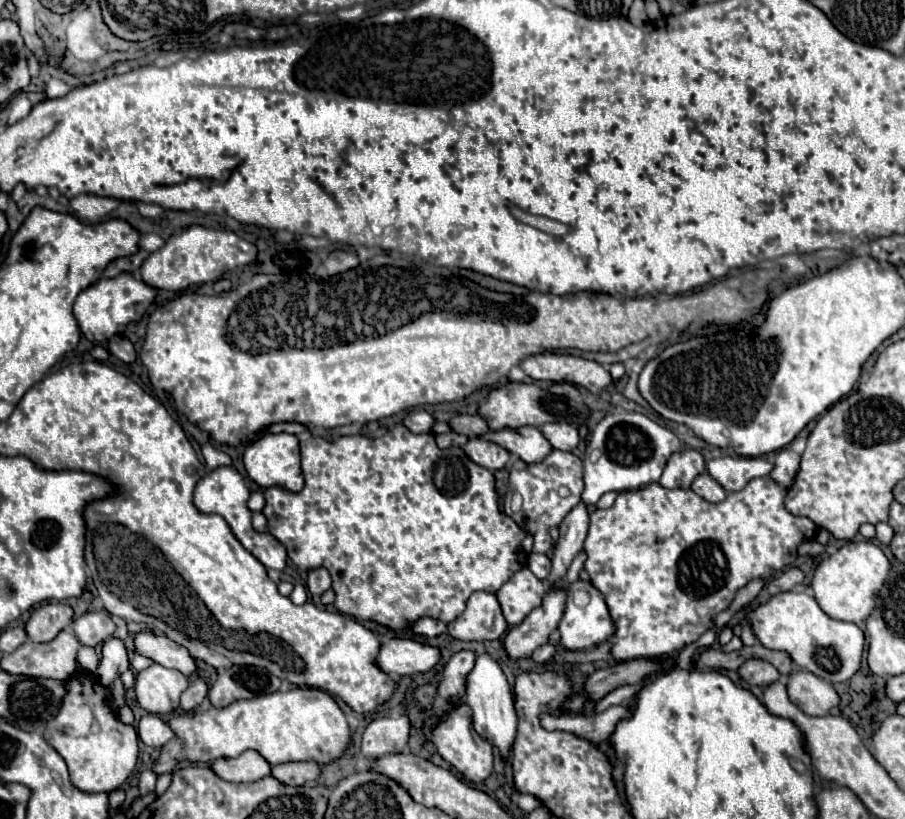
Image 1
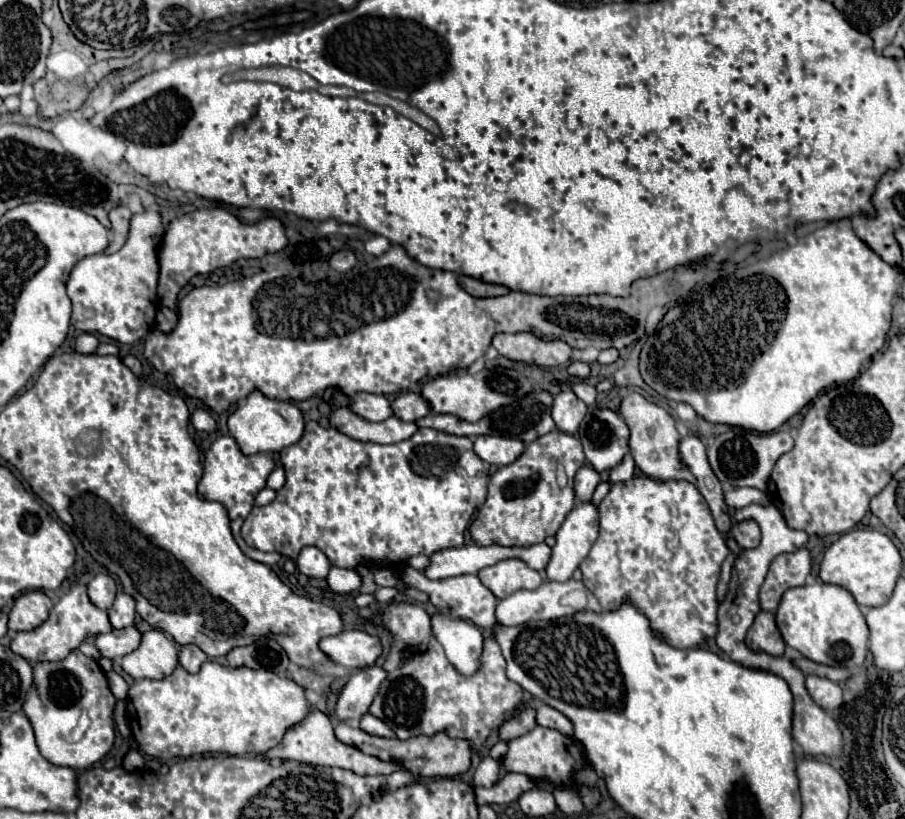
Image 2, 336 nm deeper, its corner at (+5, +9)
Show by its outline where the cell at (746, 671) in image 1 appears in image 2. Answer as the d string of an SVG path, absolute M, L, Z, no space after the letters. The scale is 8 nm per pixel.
M760 611L746 633L746 645L756 651L766 651L774 657L784 655L784 639L776 625L776 615L770 611Z

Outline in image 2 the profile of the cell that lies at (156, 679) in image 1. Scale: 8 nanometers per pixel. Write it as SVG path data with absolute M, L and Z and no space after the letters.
M162 631L142 633L138 649L122 657L122 669L132 679L164 679L178 665L178 647Z

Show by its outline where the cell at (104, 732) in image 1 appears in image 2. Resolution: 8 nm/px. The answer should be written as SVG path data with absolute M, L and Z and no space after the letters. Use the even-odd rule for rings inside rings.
M74 649L64 661L38 661L34 663L34 683L26 693L22 705L26 717L30 719L40 753L54 765L64 765L70 769L88 769L98 763L114 745L114 705L116 699L108 689L106 675L102 667L86 657L80 649ZM60 707L82 707L90 717L90 727L80 741L70 741L68 731L62 725Z

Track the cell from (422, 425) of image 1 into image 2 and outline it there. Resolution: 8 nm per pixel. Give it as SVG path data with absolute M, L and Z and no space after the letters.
M374 393L352 395L348 407L366 421L384 421L392 415L390 401L384 395L374 395Z

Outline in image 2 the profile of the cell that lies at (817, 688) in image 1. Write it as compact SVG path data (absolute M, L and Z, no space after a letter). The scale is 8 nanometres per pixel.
M806 677L806 689L816 705L820 705L826 711L834 711L842 705L842 689L838 683L828 681L824 677Z

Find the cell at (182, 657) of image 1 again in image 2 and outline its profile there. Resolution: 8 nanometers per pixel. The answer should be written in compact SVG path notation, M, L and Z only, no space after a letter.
M124 627L124 629L114 629L104 635L96 635L96 647L100 649L102 657L116 659L132 653L140 645L140 633L136 627Z

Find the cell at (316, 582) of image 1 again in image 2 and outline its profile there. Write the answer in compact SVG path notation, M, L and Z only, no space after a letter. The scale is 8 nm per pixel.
M304 547L296 559L296 565L300 573L308 577L316 577L316 579L324 579L330 571L328 557L316 547Z

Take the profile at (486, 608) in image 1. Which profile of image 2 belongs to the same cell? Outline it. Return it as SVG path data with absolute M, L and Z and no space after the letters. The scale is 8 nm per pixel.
M406 567L402 571L402 581L406 581L408 585L418 587L420 591L424 591L430 597L430 603L436 609L450 609L450 613L454 617L472 621L478 627L494 627L496 625L494 609L498 605L498 599L492 595L492 591L488 587L484 587L480 583L480 579L476 575L464 575L464 577L450 577L450 579L442 579L442 581L430 581L420 571L416 571L412 567Z

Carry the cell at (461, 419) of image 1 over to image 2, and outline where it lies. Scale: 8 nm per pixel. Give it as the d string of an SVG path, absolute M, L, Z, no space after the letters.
M412 391L400 393L390 403L390 407L392 407L392 413L402 421L418 421L420 417L426 417L430 413L430 405L418 393L412 393Z

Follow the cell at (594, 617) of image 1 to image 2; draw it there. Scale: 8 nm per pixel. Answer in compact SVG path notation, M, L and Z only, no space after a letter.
M544 579L544 583L542 583L538 589L534 589L534 591L516 591L516 593L512 593L512 595L500 599L500 601L498 601L498 607L496 607L496 619L498 619L502 625L512 627L512 625L524 625L524 623L528 623L528 621L532 621L532 619L550 621L550 619L556 619L556 617L572 615L572 613L576 613L576 611L574 611L572 607L568 607L568 605L562 605L562 597L568 595L570 591L576 591L576 589L582 589L582 591L586 593L586 597L588 597L588 609L598 613L598 611L600 611L600 603L596 601L596 597L594 597L590 591L586 591L586 587L582 585L582 581L568 579L568 581L564 581L564 583L558 583L558 581L548 581L548 579Z

